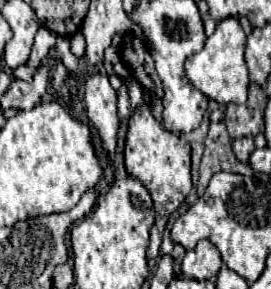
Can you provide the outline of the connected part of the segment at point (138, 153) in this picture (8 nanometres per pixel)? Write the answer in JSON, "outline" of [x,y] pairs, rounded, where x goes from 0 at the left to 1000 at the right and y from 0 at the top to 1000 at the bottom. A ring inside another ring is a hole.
{"outline":[[[520,360],[491,381],[476,408],[476,450],[469,450],[469,491],[458,512],[458,567],[469,595],[528,630],[528,644],[550,657],[579,761],[557,789],[557,844],[542,858],[542,900],[565,920],[572,893],[587,886],[594,851],[594,810],[609,796],[609,775],[624,747],[668,713],[668,699],[690,685],[705,657],[705,512],[697,491],[675,471],[646,471],[638,457],[609,450],[557,388],[550,360]]]}

